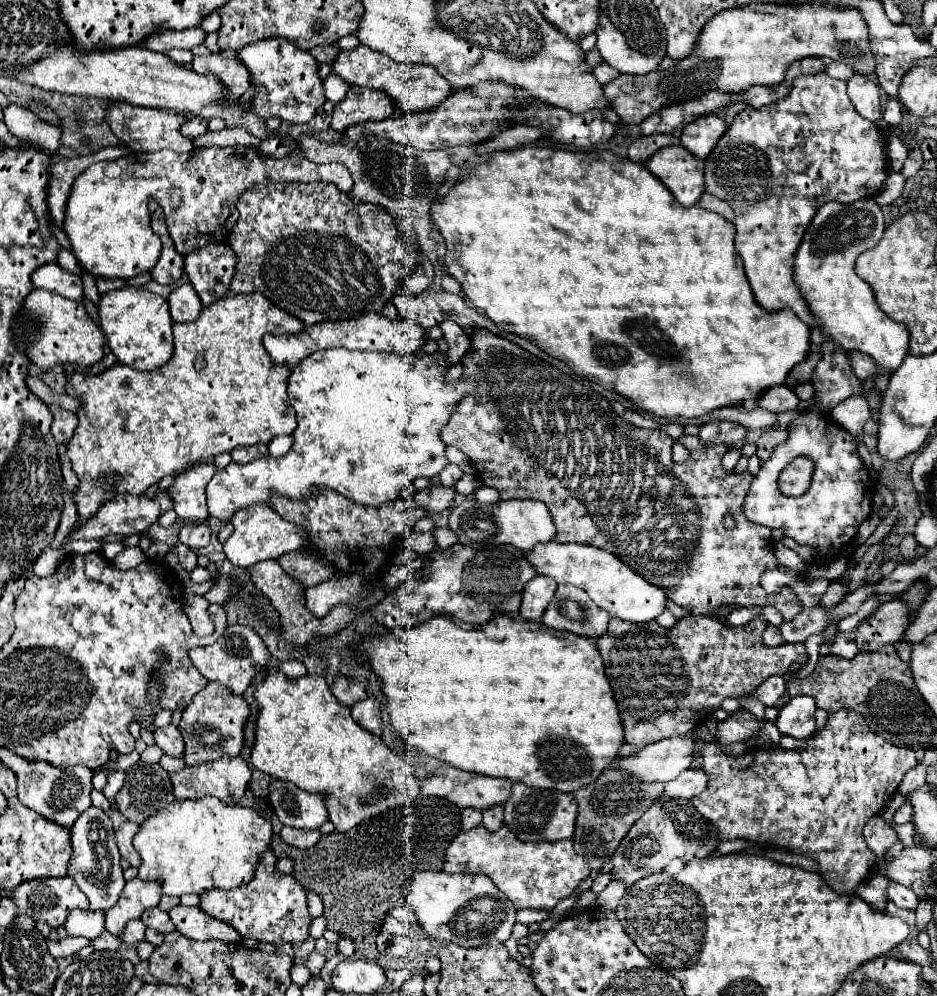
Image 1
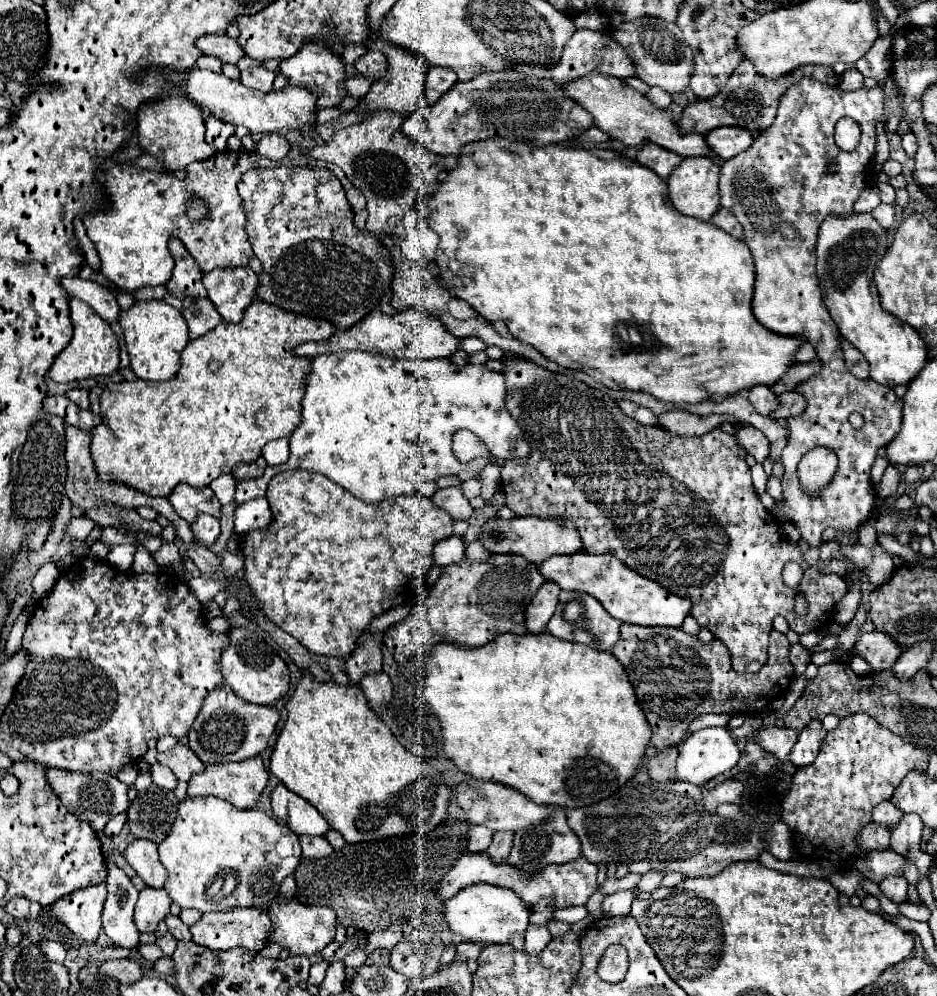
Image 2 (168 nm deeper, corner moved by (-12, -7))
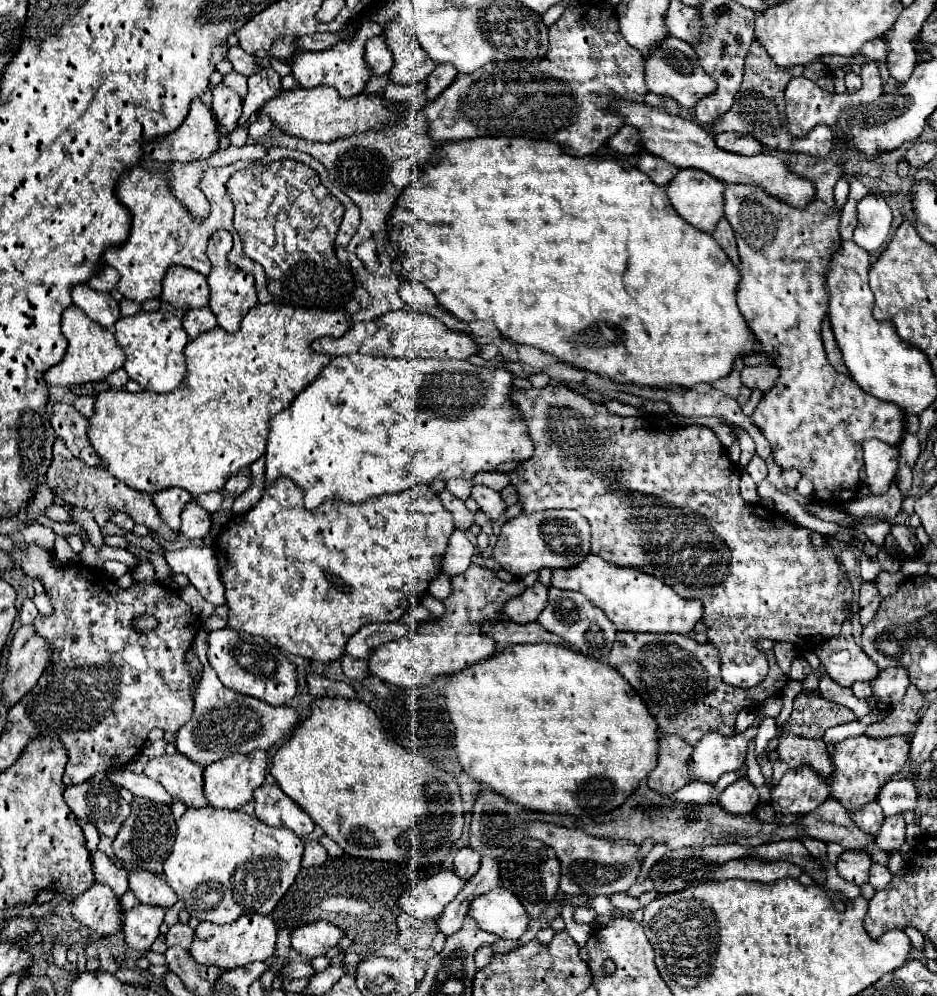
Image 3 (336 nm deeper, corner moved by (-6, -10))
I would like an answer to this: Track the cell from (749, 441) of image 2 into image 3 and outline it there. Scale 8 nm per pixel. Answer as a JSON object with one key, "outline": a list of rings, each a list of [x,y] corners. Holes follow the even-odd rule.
{"outline":[[[757,454],[751,458],[751,462],[747,464],[747,474],[755,480],[755,482],[761,482],[767,478],[767,466],[765,466],[765,460],[761,460]]]}

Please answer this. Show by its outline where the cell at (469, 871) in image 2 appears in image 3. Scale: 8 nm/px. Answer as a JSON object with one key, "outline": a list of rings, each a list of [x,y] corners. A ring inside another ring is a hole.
{"outline":[[[441,870],[405,890],[405,894],[401,894],[397,900],[397,906],[417,920],[431,920],[441,916],[443,908],[457,896],[463,886],[465,880],[461,880],[455,872]]]}

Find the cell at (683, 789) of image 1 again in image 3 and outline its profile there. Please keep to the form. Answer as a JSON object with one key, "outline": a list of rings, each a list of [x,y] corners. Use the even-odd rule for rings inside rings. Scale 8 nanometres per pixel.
{"outline":[[[741,778],[723,790],[719,806],[731,814],[751,814],[759,804],[759,792],[749,778]]]}

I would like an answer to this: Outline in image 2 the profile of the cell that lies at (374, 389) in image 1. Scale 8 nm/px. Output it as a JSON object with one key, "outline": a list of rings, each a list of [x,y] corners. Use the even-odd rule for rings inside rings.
{"outline":[[[341,351],[319,355],[311,361],[311,371],[305,377],[301,409],[303,421],[289,437],[289,461],[283,465],[267,467],[265,473],[257,479],[237,481],[235,505],[243,505],[255,497],[265,497],[267,483],[277,473],[287,469],[317,471],[365,503],[379,503],[389,497],[411,495],[415,493],[417,485],[425,481],[435,481],[445,475],[457,475],[461,471],[479,473],[487,465],[487,459],[459,463],[451,451],[451,437],[459,429],[469,429],[479,435],[479,439],[489,447],[495,457],[515,459],[527,457],[529,453],[529,445],[523,437],[523,431],[505,409],[503,375],[487,369],[485,365],[467,363],[459,367],[451,359],[403,361],[365,351]]]}

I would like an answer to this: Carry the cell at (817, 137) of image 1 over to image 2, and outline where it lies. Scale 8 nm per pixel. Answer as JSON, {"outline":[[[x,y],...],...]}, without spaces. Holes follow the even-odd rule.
{"outline":[[[803,77],[799,83],[791,85],[785,95],[781,97],[777,117],[773,125],[759,133],[759,137],[753,139],[751,147],[733,159],[727,159],[721,163],[721,181],[719,181],[719,193],[721,193],[721,205],[727,207],[737,221],[743,225],[745,231],[745,243],[751,249],[751,255],[755,259],[757,279],[755,279],[755,293],[753,293],[753,313],[761,325],[767,329],[779,333],[779,335],[801,335],[805,337],[815,349],[817,357],[823,361],[823,369],[819,375],[803,381],[797,391],[807,397],[807,409],[803,415],[789,417],[789,439],[781,453],[783,461],[783,499],[775,501],[775,507],[771,509],[775,517],[785,519],[793,523],[803,541],[815,549],[823,543],[823,531],[835,529],[835,531],[857,531],[861,523],[865,523],[875,509],[877,503],[877,491],[871,481],[871,467],[877,457],[879,447],[887,445],[901,429],[901,399],[893,393],[891,387],[875,383],[873,379],[857,379],[847,371],[843,363],[843,349],[839,347],[839,329],[835,327],[835,321],[831,319],[823,295],[819,289],[819,281],[815,275],[815,243],[817,243],[817,231],[821,221],[835,213],[835,215],[851,215],[853,205],[859,199],[859,195],[865,191],[865,187],[871,183],[873,175],[873,157],[875,157],[875,123],[883,119],[883,89],[881,87],[863,87],[857,91],[843,91],[839,87],[831,87],[827,83],[821,83],[811,77]],[[841,117],[851,117],[861,125],[861,143],[853,151],[843,151],[833,141],[833,129],[835,123]],[[857,411],[865,417],[865,427],[855,431],[851,423],[847,421],[849,415]],[[815,447],[829,447],[837,453],[839,467],[833,477],[833,481],[821,491],[819,497],[809,497],[801,491],[801,485],[797,481],[797,463],[801,457],[815,449]]]}

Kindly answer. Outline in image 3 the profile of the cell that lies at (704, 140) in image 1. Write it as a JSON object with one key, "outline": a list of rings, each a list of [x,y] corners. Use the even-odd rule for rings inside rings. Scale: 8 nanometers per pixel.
{"outline":[[[723,132],[715,136],[715,142],[721,150],[733,152],[733,154],[743,154],[743,156],[755,156],[763,152],[761,142],[757,142],[751,136],[743,136],[743,134],[733,134],[733,132]]]}

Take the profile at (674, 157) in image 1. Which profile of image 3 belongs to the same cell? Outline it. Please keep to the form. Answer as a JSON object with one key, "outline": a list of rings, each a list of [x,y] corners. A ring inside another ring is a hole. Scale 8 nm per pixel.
{"outline":[[[683,168],[677,172],[677,176],[667,186],[667,196],[677,210],[681,218],[685,218],[689,224],[703,232],[713,232],[717,222],[723,218],[723,190],[725,184],[717,178],[711,178],[711,174],[695,168]]]}

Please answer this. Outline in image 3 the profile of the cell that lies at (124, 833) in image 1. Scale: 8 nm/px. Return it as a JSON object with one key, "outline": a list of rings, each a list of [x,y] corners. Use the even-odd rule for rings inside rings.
{"outline":[[[133,870],[129,874],[129,886],[131,886],[131,892],[141,900],[141,904],[159,906],[167,910],[179,900],[177,894],[167,886],[167,882],[153,872]]]}

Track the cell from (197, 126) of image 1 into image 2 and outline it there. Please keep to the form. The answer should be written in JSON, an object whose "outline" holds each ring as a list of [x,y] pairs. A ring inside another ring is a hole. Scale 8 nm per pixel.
{"outline":[[[213,115],[205,121],[205,127],[207,127],[207,131],[205,131],[207,143],[209,143],[215,151],[225,151],[225,143],[227,143],[227,139],[233,135],[235,127],[229,125],[229,123],[221,123],[221,121],[219,121],[217,117],[213,117]]]}

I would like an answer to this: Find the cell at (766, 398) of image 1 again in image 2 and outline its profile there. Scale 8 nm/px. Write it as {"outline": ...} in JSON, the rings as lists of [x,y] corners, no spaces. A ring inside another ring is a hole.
{"outline":[[[753,387],[749,391],[749,401],[757,409],[757,413],[771,415],[775,409],[779,409],[779,397],[769,389],[769,387]]]}

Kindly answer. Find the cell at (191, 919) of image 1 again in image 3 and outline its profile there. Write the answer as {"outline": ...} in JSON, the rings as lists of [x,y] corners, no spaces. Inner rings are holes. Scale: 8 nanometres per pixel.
{"outline":[[[245,914],[237,918],[233,924],[213,924],[213,922],[199,922],[195,928],[195,940],[191,944],[191,956],[205,964],[205,966],[217,966],[221,970],[231,970],[237,966],[247,966],[255,960],[269,960],[275,952],[275,942],[277,942],[277,926],[271,916],[263,914]]]}

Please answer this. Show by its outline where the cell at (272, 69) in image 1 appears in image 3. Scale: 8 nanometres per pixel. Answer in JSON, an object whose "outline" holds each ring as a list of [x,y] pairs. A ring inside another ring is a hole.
{"outline":[[[363,22],[359,27],[359,36],[355,40],[341,40],[333,48],[325,52],[299,52],[293,58],[293,76],[299,80],[303,88],[315,88],[315,86],[333,86],[341,94],[341,98],[355,96],[365,90],[367,80],[371,78],[371,68],[365,62],[365,40],[377,34],[377,22]]]}

